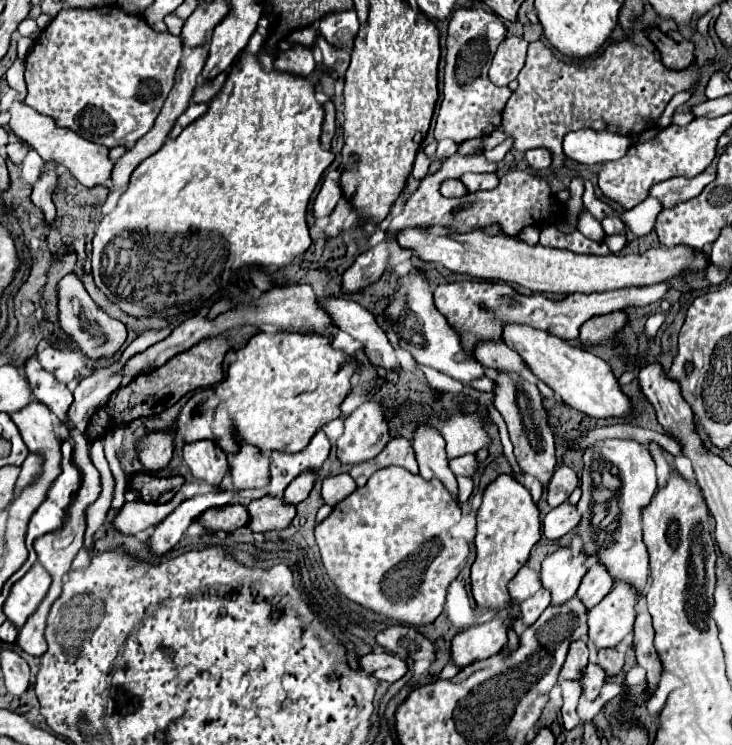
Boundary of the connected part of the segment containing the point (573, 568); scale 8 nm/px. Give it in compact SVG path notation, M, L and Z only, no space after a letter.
M570 546L558 548L542 562L542 586L552 592L552 604L564 604L572 596L584 578L586 570L586 552L572 552Z

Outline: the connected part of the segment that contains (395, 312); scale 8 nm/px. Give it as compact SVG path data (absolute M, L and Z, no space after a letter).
M408 272L398 280L400 288L396 292L396 300L386 308L386 316L392 320L392 330L400 338L400 346L408 350L418 364L426 364L430 368L436 368L448 376L452 376L458 382L470 382L474 378L484 376L484 368L480 362L470 362L470 356L466 354L460 336L456 330L450 328L446 318L436 310L432 300L432 290L428 280L422 272Z

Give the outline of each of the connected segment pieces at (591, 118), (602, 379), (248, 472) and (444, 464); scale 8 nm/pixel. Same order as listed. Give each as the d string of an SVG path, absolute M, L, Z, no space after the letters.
M536 40L528 46L526 64L520 70L520 84L504 108L500 132L484 136L484 150L514 136L514 148L528 150L530 146L526 144L548 148L552 152L552 166L562 166L566 158L562 138L566 132L592 128L638 136L644 132L644 122L658 118L674 94L694 88L698 76L700 66L696 62L686 70L668 70L654 52L630 40L610 42L600 56L578 64L560 62L542 40Z
M506 324L502 330L502 340L508 346L512 346L512 350L516 350L522 356L528 370L536 378L546 382L568 406L592 418L620 418L626 412L630 412L628 396L620 390L616 376L602 358L582 348L570 346L566 340L558 336L524 324Z
M246 442L240 444L236 454L230 454L230 472L234 478L234 490L262 488L268 484L270 454Z
M418 426L412 438L412 446L416 452L416 460L420 466L420 476L424 480L438 478L450 492L456 496L456 476L452 474L444 450L442 434L432 426Z

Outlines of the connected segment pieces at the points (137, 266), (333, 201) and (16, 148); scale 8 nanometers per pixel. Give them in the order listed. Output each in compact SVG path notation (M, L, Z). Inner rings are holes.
M244 50L236 64L232 66L232 70L228 72L226 84L220 90L220 96L212 98L212 104L208 104L206 114L202 114L198 120L194 120L190 126L186 126L182 130L182 134L174 140L166 140L164 146L152 154L150 158L146 158L134 172L128 184L128 190L120 196L116 208L104 216L104 220L100 222L100 226L96 228L96 236L92 242L92 272L94 272L94 282L100 290L110 292L112 296L120 298L120 306L124 312L132 314L132 316L166 316L166 314L174 314L176 306L182 306L184 300L188 302L188 314L196 312L192 308L196 308L196 304L206 302L210 296L214 296L222 286L236 282L238 280L238 272L246 266L274 266L274 268L282 268L286 264L290 264L290 260L302 252L308 250L310 246L310 234L308 234L308 226L306 226L306 210L308 210L308 202L310 196L316 188L316 184L320 182L320 176L324 174L324 170L332 164L334 154L324 150L320 146L320 134L322 134L322 120L324 120L324 108L322 104L316 100L316 90L314 90L316 82L304 76L296 76L296 74L288 74L288 72L278 72L278 70L270 70L266 72L262 68L262 64L258 62L256 54L250 54L248 50ZM128 232L138 232L138 260L120 260L120 252L122 252L122 234Z
M326 178L326 180L322 182L322 188L320 188L320 192L318 192L318 196L316 196L316 202L314 202L314 216L316 216L316 218L328 216L328 214L336 208L340 196L342 196L340 182Z
M14 142L14 144L8 144L6 146L6 154L8 154L8 158L14 162L14 164L20 164L22 160L24 160L24 156L28 154L28 146L24 144L24 142Z

